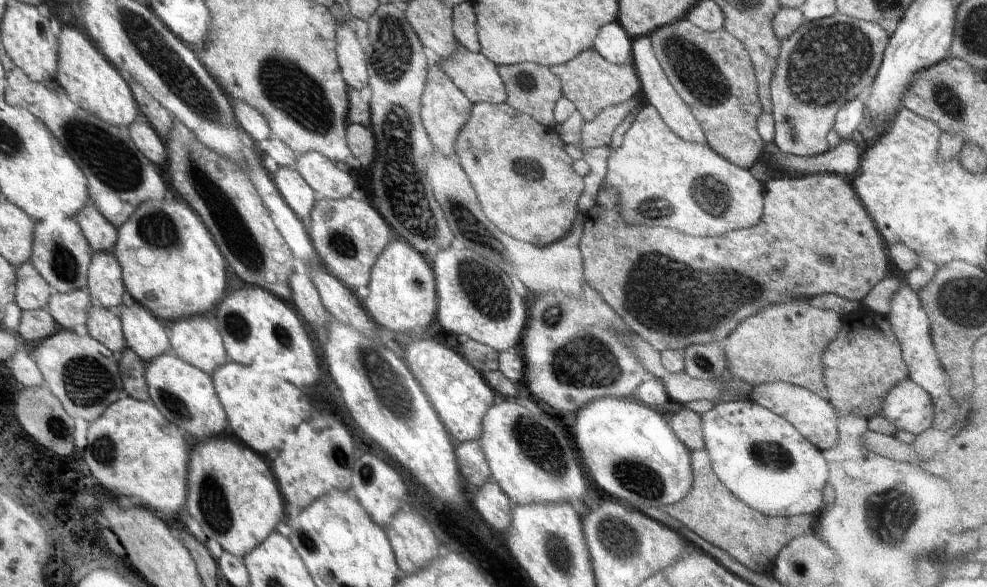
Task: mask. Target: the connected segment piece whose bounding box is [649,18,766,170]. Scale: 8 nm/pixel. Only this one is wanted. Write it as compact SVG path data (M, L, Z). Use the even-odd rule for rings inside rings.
M684 18L657 28L649 37L668 82L693 112L709 147L746 170L765 157L766 143L756 128L763 108L754 67L744 45L724 28L706 32Z

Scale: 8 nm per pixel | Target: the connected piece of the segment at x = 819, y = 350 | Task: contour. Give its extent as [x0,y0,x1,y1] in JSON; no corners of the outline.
[720,300,842,402]

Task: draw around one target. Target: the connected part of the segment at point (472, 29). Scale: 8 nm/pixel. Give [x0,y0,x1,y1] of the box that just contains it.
[452,2,480,53]

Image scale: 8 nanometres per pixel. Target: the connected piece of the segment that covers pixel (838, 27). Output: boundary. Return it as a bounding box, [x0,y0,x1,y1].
[770,13,889,157]

